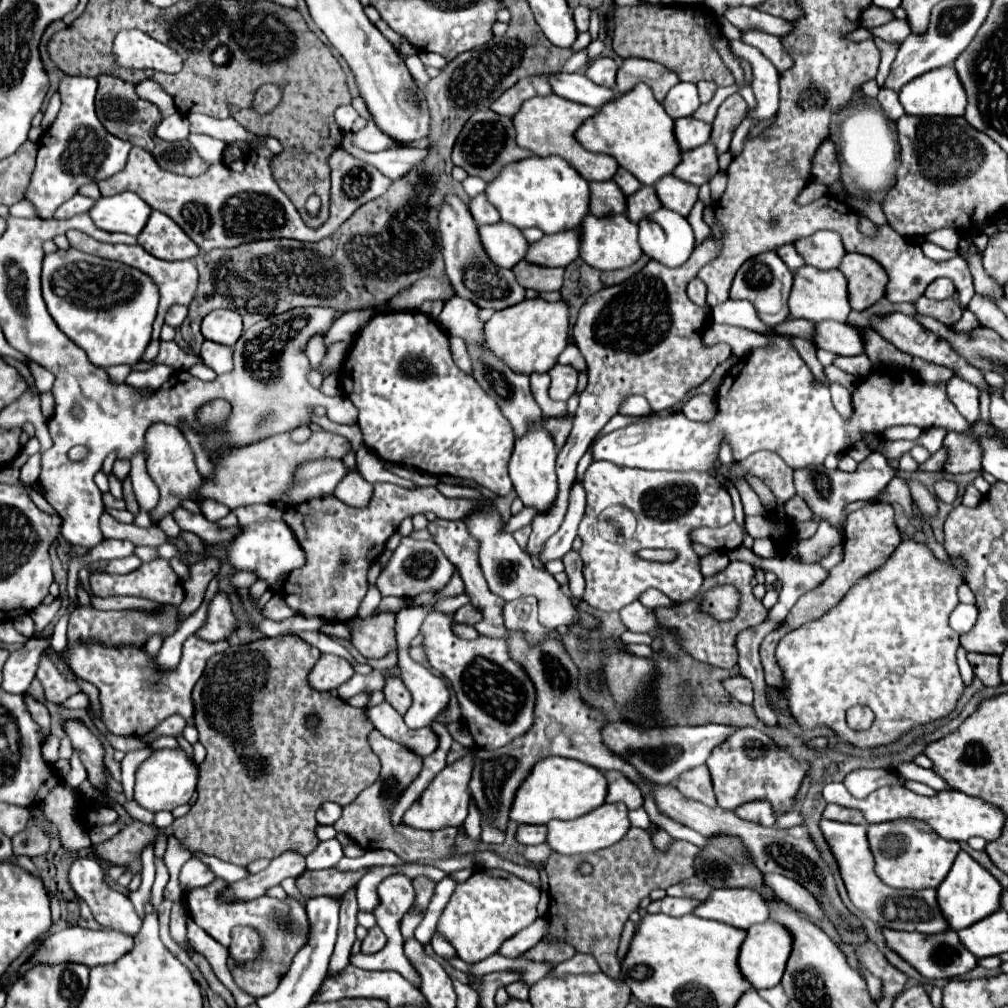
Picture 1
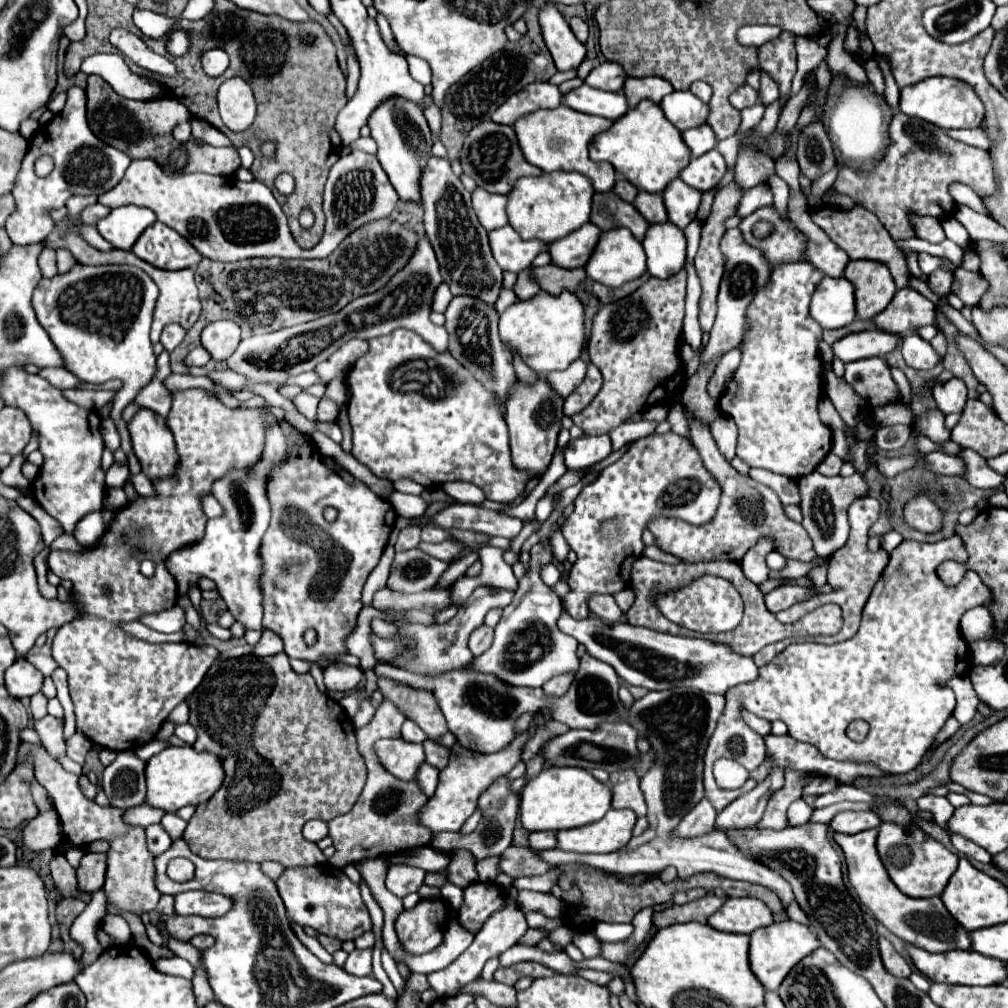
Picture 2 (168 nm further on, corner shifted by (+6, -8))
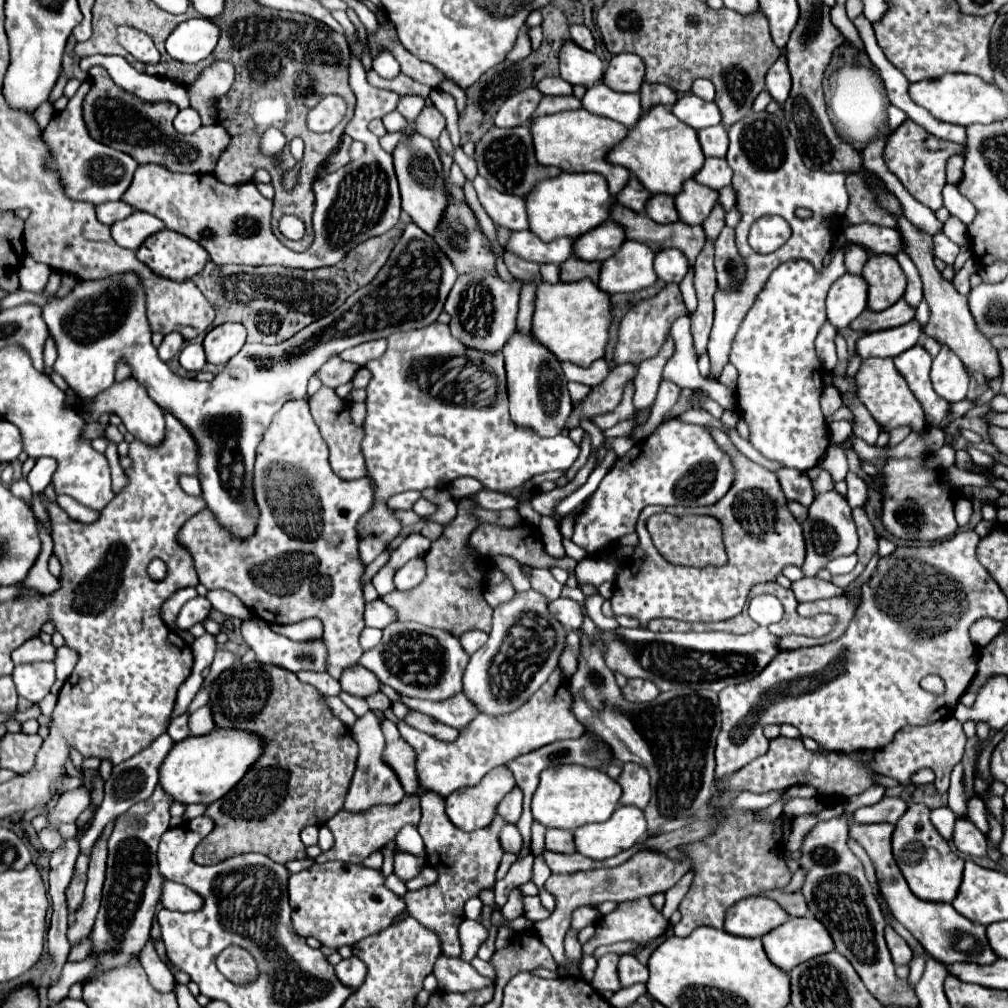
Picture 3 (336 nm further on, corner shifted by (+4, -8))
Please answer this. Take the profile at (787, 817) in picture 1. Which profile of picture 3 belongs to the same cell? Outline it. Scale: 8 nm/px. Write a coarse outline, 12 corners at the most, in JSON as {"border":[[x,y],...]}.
{"border":[[938,807],[930,815],[932,825],[944,837],[952,837],[956,815],[950,807]]}

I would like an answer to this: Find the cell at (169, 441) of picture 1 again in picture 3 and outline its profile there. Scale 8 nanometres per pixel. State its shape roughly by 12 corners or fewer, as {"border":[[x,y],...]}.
{"border":[[134,379],[86,405],[86,421],[116,413],[150,447],[164,439],[164,409]]}

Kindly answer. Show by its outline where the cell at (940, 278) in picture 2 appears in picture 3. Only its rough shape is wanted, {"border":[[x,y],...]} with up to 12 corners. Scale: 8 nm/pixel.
{"border":[[944,233],[934,235],[934,255],[946,267],[954,263],[960,247]]}

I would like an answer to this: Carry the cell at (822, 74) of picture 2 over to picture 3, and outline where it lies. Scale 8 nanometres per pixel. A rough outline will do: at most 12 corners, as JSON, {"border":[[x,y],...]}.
{"border":[[850,245],[844,251],[844,267],[858,275],[868,255],[864,247]]}

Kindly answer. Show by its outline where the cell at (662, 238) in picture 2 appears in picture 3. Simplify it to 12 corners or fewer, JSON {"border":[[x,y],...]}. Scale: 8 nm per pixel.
{"border":[[674,247],[654,257],[654,271],[666,283],[680,283],[688,259]]}

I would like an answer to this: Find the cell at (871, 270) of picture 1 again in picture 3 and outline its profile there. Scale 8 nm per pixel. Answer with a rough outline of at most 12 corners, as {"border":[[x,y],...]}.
{"border":[[872,255],[862,277],[868,309],[904,295],[906,277],[892,255]]}

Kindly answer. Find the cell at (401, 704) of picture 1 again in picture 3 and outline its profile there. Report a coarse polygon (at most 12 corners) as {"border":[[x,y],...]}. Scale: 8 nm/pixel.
{"border":[[420,799],[326,823],[336,843],[316,861],[362,863],[404,825],[420,823]]}

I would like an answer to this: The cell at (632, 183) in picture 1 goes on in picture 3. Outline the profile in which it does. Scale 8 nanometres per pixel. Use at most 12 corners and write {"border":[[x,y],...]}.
{"border":[[630,177],[616,201],[636,213],[644,211],[650,191]]}

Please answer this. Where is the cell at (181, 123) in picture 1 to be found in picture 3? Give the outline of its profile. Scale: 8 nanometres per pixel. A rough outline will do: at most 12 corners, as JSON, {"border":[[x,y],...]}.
{"border":[[192,107],[182,109],[174,129],[182,135],[194,133],[202,125]]}

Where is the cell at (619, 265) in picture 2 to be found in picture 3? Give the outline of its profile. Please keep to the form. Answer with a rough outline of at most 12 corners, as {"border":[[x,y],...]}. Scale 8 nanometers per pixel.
{"border":[[638,241],[602,261],[598,287],[634,293],[656,281],[654,251]]}

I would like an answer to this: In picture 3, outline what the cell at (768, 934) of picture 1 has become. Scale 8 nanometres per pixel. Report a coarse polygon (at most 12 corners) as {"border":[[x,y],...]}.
{"border":[[790,917],[762,935],[768,959],[786,973],[834,949],[814,917]]}

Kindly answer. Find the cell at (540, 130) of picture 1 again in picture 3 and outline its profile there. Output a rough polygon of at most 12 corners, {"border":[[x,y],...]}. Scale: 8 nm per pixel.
{"border":[[586,109],[532,121],[538,163],[602,173],[612,195],[630,171],[604,161],[626,131]]}

